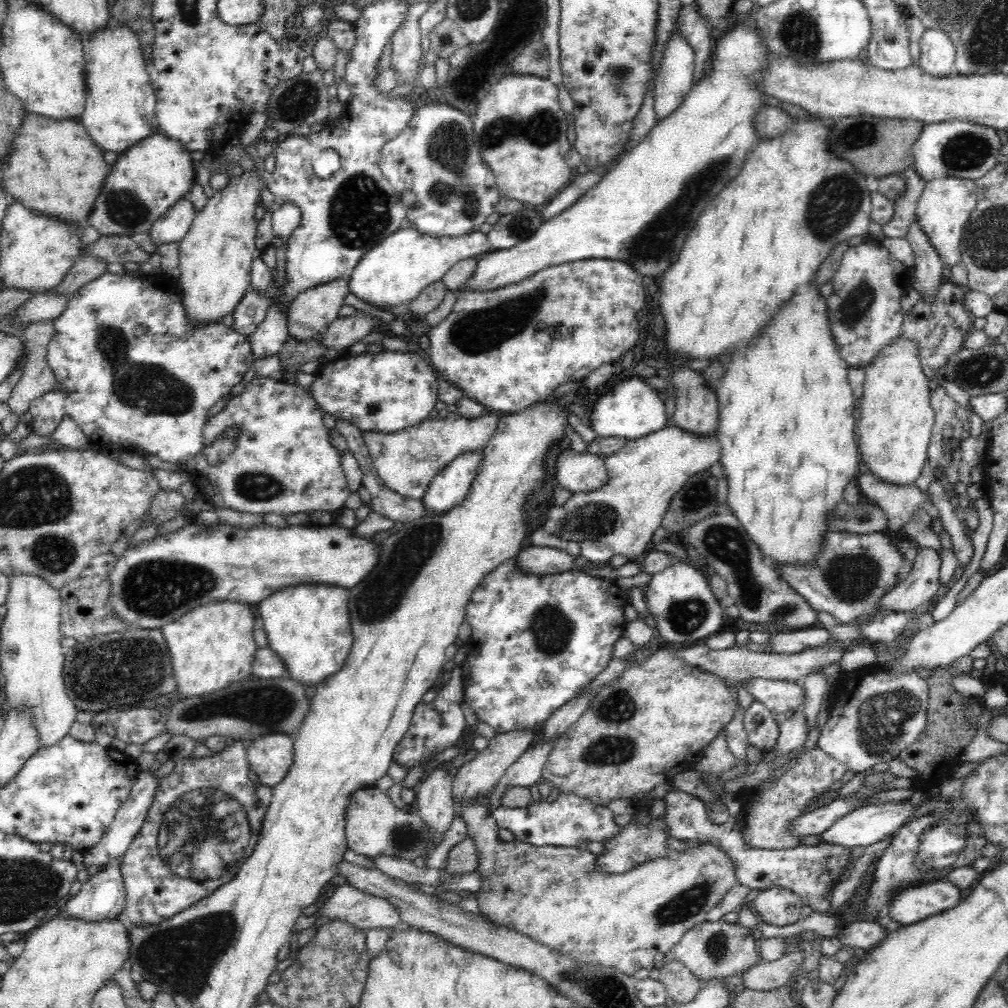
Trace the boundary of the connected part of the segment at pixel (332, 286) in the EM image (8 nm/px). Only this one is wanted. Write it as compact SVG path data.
M345 278L314 285L298 293L286 314L288 336L305 341L324 334L328 325L339 317L347 294L350 294L350 289Z

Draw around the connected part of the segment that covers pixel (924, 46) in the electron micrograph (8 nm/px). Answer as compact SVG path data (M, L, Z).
M925 29L920 38L920 58L916 64L930 77L955 74L956 48L940 29Z

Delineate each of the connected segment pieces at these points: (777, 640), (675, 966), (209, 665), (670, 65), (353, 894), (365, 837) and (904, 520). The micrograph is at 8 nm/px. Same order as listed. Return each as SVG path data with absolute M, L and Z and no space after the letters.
M825 628L800 629L797 631L784 630L781 633L770 634L770 653L790 655L826 646L830 642L830 631Z
M670 958L659 971L667 996L676 1004L688 1004L696 998L699 980L682 963Z
M218 602L197 606L175 621L161 627L168 645L172 673L176 677L178 700L215 693L251 674L251 666L258 645L254 642L254 616L251 604Z
M677 26L664 50L658 76L654 84L654 111L657 122L667 118L692 90L692 72L696 53L682 38Z
M350 883L336 887L330 896L326 896L315 916L324 921L338 919L348 922L363 934L370 929L392 930L402 925L400 911L388 899L362 891Z
M376 786L360 788L352 794L352 798L348 798L348 808L344 810L344 834L350 850L369 858L395 856L413 862L432 848L428 837L430 827L422 821L418 812L408 816L392 803L385 791Z
M864 473L858 481L856 480L861 495L865 500L880 505L886 509L888 520L888 532L900 534L904 526L909 523L915 511L919 508L927 510L928 515L939 520L941 534L939 540L943 549L952 549L953 543L950 535L944 529L942 518L938 508L929 502L929 496L915 486L899 486L898 484L887 484L877 474Z

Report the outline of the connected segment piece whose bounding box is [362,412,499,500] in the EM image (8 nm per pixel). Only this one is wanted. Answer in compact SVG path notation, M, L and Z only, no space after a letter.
M449 412L443 419L424 419L414 426L408 426L404 430L398 430L394 433L377 433L374 431L362 432L364 445L368 445L368 451L373 461L377 476L383 484L394 493L402 497L422 500L428 486L432 480L440 473L450 462L453 462L460 455L472 453L473 451L482 451L489 443L489 440L497 430L499 418L496 413L482 415L478 418L468 418L460 415L458 412Z

